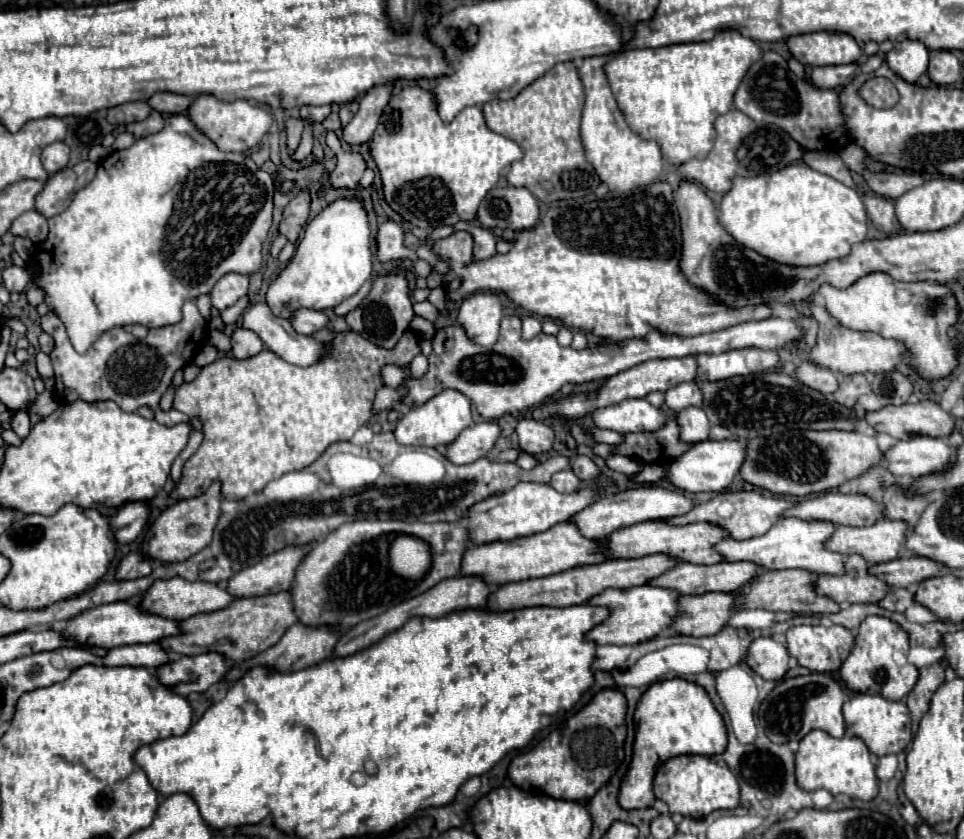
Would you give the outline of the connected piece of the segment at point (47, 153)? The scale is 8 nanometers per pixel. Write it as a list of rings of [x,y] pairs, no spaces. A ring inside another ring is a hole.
[[[64,142],[48,144],[48,146],[42,150],[42,164],[44,164],[46,172],[48,172],[48,174],[56,174],[56,172],[60,172],[62,168],[66,168],[66,164],[68,164],[68,154],[70,154],[70,148],[68,148]]]

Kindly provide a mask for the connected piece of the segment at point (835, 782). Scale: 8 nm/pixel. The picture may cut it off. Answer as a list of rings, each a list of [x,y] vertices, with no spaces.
[[[812,730],[800,740],[796,752],[796,782],[808,792],[824,788],[834,796],[846,794],[856,800],[872,800],[878,794],[878,778],[866,744],[856,736],[832,738],[822,730]]]

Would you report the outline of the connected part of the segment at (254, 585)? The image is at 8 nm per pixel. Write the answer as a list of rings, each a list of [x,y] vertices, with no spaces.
[[[288,546],[288,550],[280,550],[262,558],[258,564],[236,572],[228,580],[228,594],[234,598],[254,598],[288,590],[294,570],[306,552],[308,546]]]

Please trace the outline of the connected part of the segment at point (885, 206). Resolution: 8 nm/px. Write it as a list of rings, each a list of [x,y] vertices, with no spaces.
[[[864,196],[864,206],[868,212],[868,218],[872,220],[874,228],[884,234],[894,234],[900,224],[896,222],[894,204],[888,198],[882,196]]]

